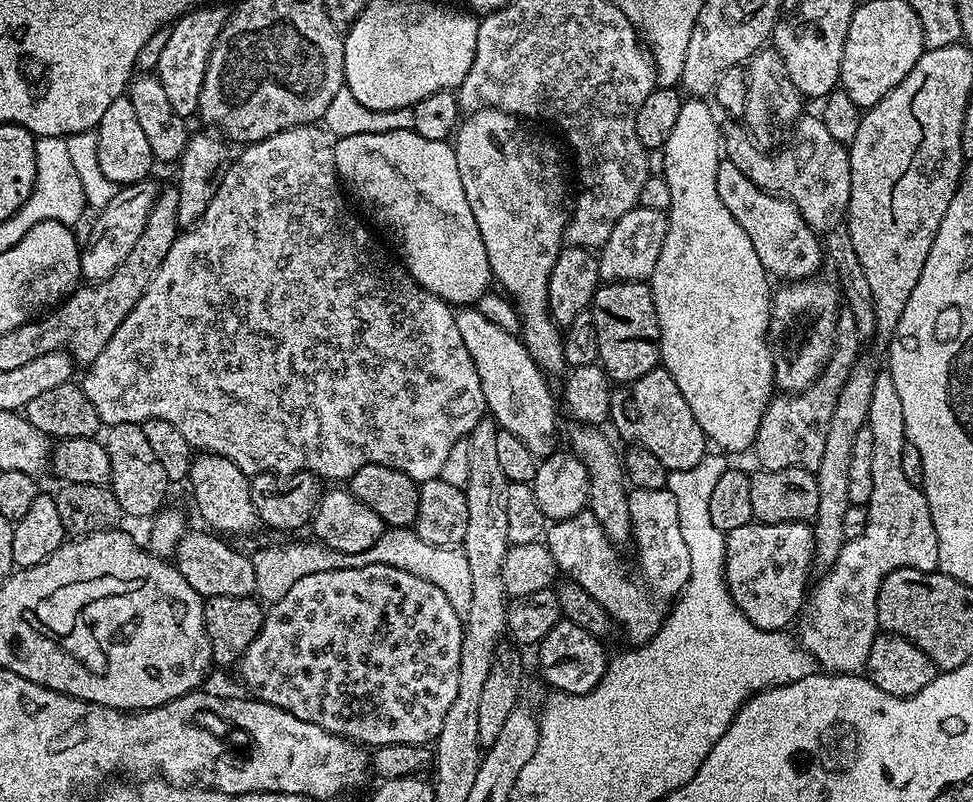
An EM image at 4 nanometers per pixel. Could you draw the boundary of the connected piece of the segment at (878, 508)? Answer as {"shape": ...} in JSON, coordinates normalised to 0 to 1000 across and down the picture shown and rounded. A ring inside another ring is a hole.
{"shape":[[[912,461],[901,463],[898,493],[894,496],[894,516],[890,530],[898,546],[898,566],[894,571],[894,597],[898,601],[898,611],[894,611],[894,621],[890,630],[892,635],[890,661],[886,661],[882,671],[867,675],[858,703],[846,714],[847,723],[840,726],[839,734],[837,734],[838,728],[834,734],[828,748],[828,757],[820,773],[822,807],[839,822],[844,834],[855,840],[880,840],[891,829],[894,820],[894,805],[898,805],[902,792],[900,757],[902,756],[902,736],[909,722],[924,708],[961,713],[966,706],[964,666],[960,666],[960,651],[956,646],[956,631],[950,620],[950,610],[935,601],[935,596],[931,596],[931,590],[927,586],[927,556],[933,547],[930,526],[931,520],[927,516],[927,500],[923,498],[923,486],[919,486],[919,471]]]}

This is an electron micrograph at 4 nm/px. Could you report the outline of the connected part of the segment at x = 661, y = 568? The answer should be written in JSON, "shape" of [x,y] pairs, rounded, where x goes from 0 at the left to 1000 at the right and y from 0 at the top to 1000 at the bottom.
{"shape":[[[651,607],[645,616],[650,673],[658,692],[658,718],[662,728],[653,728],[637,709],[634,685],[625,675],[615,646],[606,636],[599,636],[588,645],[572,648],[562,660],[561,677],[572,709],[588,723],[610,751],[615,751],[627,766],[630,779],[635,781],[650,797],[649,802],[661,805],[672,796],[682,777],[684,754],[694,749],[702,738],[709,721],[709,692],[700,667],[697,630],[686,607],[658,610]]]}

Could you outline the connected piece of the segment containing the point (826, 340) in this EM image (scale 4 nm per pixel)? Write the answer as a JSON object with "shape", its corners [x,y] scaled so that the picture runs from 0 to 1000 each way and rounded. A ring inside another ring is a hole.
{"shape":[[[838,344],[830,345],[827,349],[809,350],[794,363],[792,401],[790,404],[790,418],[792,420],[797,421],[803,409],[810,410],[812,397],[816,397],[818,389],[826,389],[826,384],[843,384],[843,388],[847,389],[847,399],[843,399],[843,405],[840,405],[839,419],[836,420],[835,429],[828,435],[826,445],[813,456],[812,464],[797,468],[799,483],[810,491],[820,490],[835,480],[843,470],[844,461],[852,450],[853,441],[856,439],[860,411],[860,392],[863,385],[863,368],[862,360],[856,353],[854,355],[844,347]]]}

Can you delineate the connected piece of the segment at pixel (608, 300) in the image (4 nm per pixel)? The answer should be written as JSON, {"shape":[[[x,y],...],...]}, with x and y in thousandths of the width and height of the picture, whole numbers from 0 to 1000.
{"shape":[[[644,349],[634,354],[618,353],[608,373],[606,388],[610,392],[610,411],[615,411],[615,453],[626,474],[637,481],[651,479],[656,471],[660,471],[660,466],[668,466],[668,461],[672,461],[678,454],[676,392],[672,382],[670,360],[665,353],[656,349]]]}

